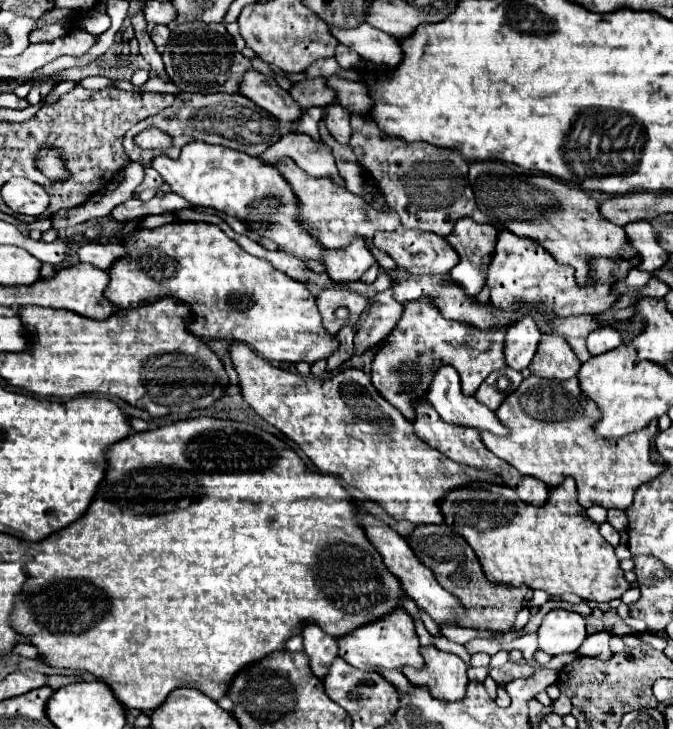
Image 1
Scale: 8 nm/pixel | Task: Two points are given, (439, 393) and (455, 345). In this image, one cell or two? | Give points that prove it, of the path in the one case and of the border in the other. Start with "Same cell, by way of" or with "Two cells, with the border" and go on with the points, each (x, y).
Two cells, with the border (433, 373), (437, 369), (441, 368), (443, 365), (453, 366), (456, 369), (456, 372), (458, 372), (459, 374), (462, 392), (466, 396), (474, 396)

